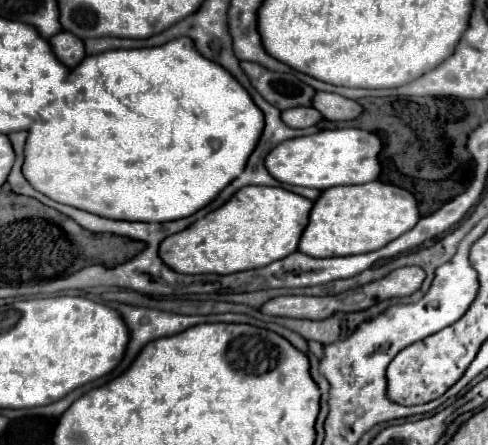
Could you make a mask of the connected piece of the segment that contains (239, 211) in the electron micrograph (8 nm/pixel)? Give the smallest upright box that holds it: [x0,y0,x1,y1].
[158,186,312,274]

